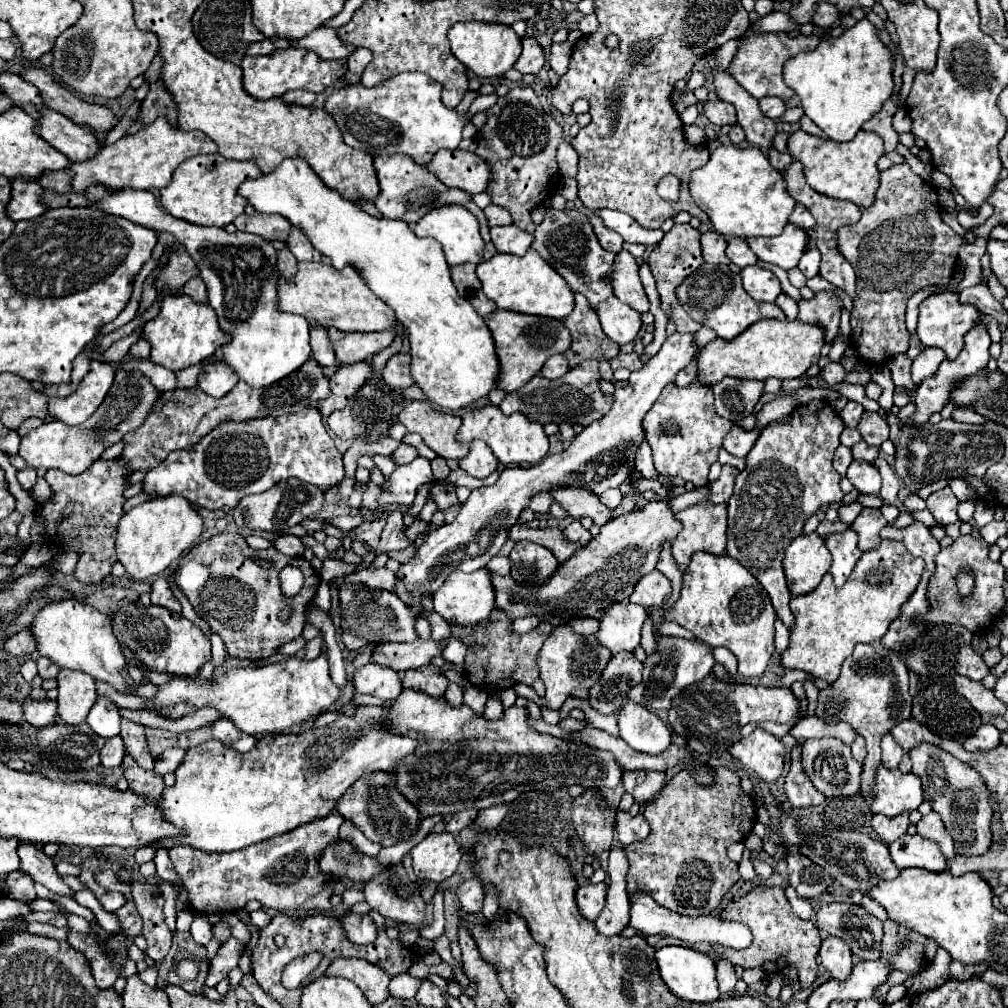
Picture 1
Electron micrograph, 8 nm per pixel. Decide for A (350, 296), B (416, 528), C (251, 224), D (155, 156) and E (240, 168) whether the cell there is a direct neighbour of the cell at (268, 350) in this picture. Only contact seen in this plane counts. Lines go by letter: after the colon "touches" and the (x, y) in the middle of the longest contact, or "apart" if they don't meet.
A: touches (283, 309)
B: apart
C: touches (255, 233)
D: touches (110, 189)
E: touches (185, 219)

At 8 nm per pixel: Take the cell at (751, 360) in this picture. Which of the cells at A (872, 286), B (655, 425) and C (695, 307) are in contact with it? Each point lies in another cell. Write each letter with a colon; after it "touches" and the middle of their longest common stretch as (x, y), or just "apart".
A: apart
B: touches (702, 382)
C: touches (748, 328)

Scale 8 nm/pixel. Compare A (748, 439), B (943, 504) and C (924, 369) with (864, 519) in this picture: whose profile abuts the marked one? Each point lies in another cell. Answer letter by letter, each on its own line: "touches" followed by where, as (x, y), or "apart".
A: apart
B: apart
C: apart

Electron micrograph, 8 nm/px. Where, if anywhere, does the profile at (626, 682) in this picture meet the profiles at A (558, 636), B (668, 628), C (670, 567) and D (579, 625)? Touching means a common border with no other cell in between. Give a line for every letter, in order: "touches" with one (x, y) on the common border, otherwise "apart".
A: touches (601, 673)
B: apart
C: apart
D: apart

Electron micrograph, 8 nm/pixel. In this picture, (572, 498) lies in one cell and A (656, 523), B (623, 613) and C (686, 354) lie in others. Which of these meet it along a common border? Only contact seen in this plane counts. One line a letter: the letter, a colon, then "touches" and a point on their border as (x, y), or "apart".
A: touches (608, 522)
B: apart
C: touches (575, 486)

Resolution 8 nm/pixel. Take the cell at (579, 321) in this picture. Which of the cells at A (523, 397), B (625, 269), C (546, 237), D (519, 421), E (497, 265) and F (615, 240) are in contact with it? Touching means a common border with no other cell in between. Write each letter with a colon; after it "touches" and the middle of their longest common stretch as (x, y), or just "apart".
A: touches (583, 361)
B: apart
C: touches (586, 299)
D: apart
E: touches (573, 307)
F: apart

